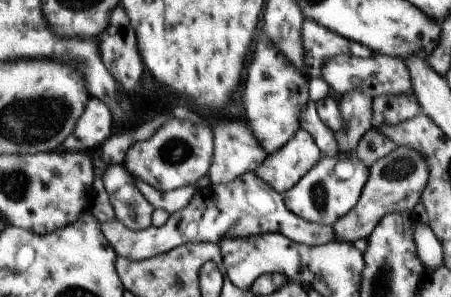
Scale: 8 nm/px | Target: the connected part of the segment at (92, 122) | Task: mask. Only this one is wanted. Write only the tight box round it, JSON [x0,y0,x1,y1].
[60,97,112,152]

